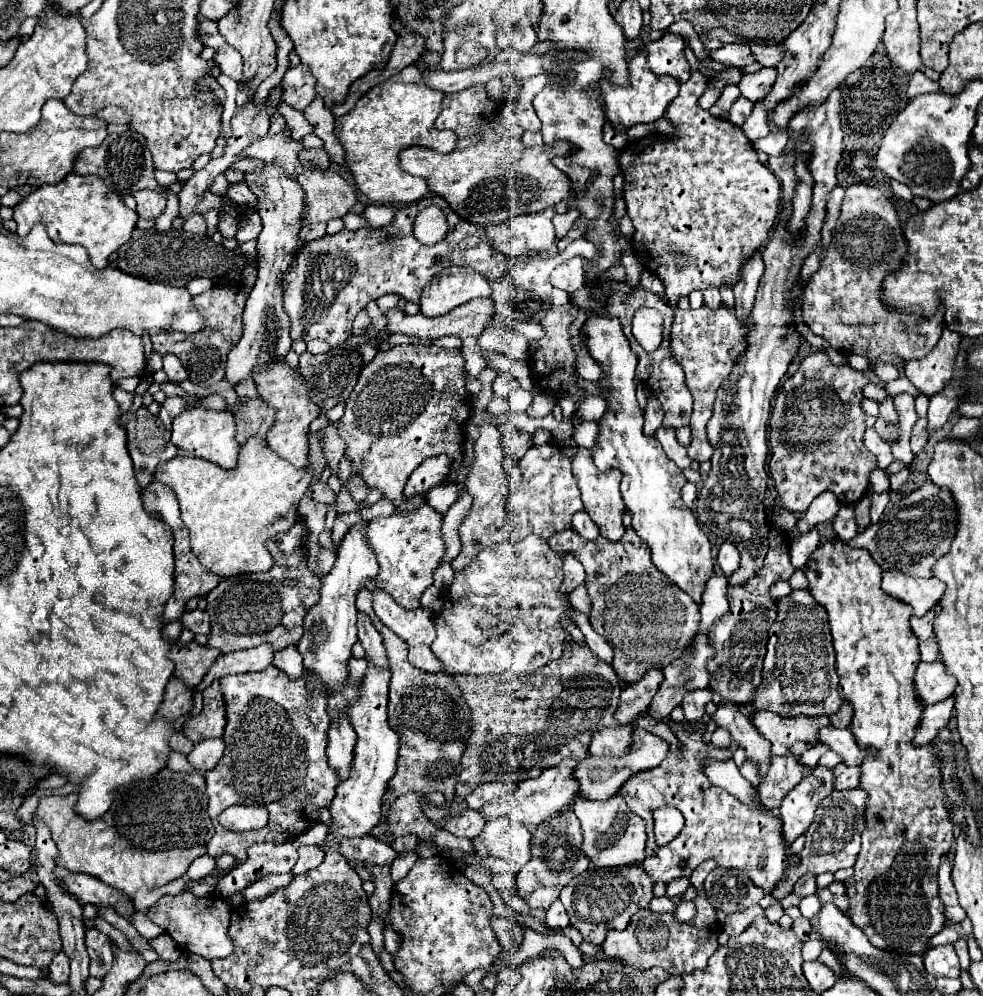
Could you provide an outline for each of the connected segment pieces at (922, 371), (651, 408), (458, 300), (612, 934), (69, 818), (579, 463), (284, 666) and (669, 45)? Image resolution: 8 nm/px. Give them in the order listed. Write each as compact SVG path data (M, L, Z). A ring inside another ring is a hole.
M944 329L940 341L926 357L918 361L906 361L904 373L920 393L932 397L944 391L944 387L952 377L958 345L960 335L952 333L950 329Z
M650 395L648 407L644 411L644 435L652 437L658 427L662 427L662 409L660 409L660 403L656 401L656 397Z
M452 265L440 271L422 291L420 307L426 317L440 317L476 297L490 297L492 287L470 267Z
M714 860L702 862L702 865L692 873L690 879L694 879L694 885L700 891L700 897L696 897L698 913L688 923L678 923L672 913L654 913L650 909L640 909L628 923L624 931L608 931L606 941L602 943L602 953L610 959L618 959L634 969L650 969L650 967L662 967L670 975L682 975L692 973L696 969L704 969L712 953L718 949L718 933L720 927L716 923L716 911L708 903L708 897L702 889L706 875L716 869L717 863Z
M162 769L154 777L138 781L134 787L118 793L108 813L94 821L84 821L82 817L78 817L72 811L74 803L76 803L74 793L66 797L44 795L40 797L36 807L36 817L50 829L52 839L58 845L56 863L60 863L72 873L86 873L98 877L110 887L126 893L130 899L142 887L154 889L170 883L172 879L178 879L198 855L206 853L206 845L214 833L212 821L206 811L208 795L206 795L206 785L202 775L174 773L172 769Z
M578 447L578 453L572 457L572 475L578 483L578 489L582 493L584 509L590 513L592 521L600 527L600 535L604 535L610 541L618 541L624 535L624 525L622 525L622 513L624 513L624 501L620 495L620 481L622 473L618 469L610 469L606 473L598 471L598 467L592 461L592 451Z
M294 645L280 651L280 657L276 657L276 667L280 667L288 675L290 681L302 679L302 671L304 671L302 657Z
M666 31L658 41L650 41L648 45L640 45L640 53L646 55L652 73L674 75L682 83L688 79L688 61L684 59L684 39L682 35L674 35Z

